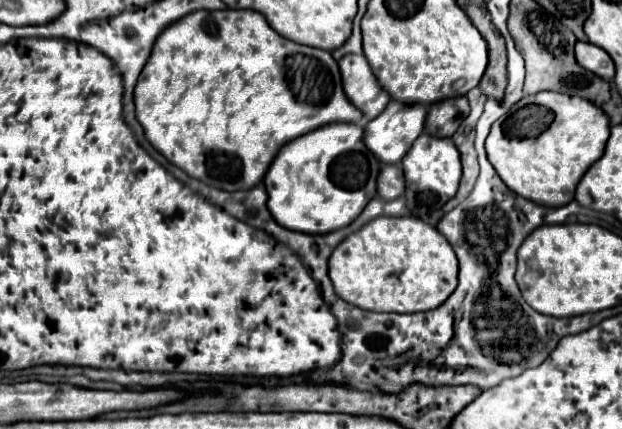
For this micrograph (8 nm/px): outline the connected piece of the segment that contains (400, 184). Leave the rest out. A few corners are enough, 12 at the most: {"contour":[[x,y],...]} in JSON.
{"contour":[[381,166],[377,194],[395,200],[405,192],[403,168]]}

